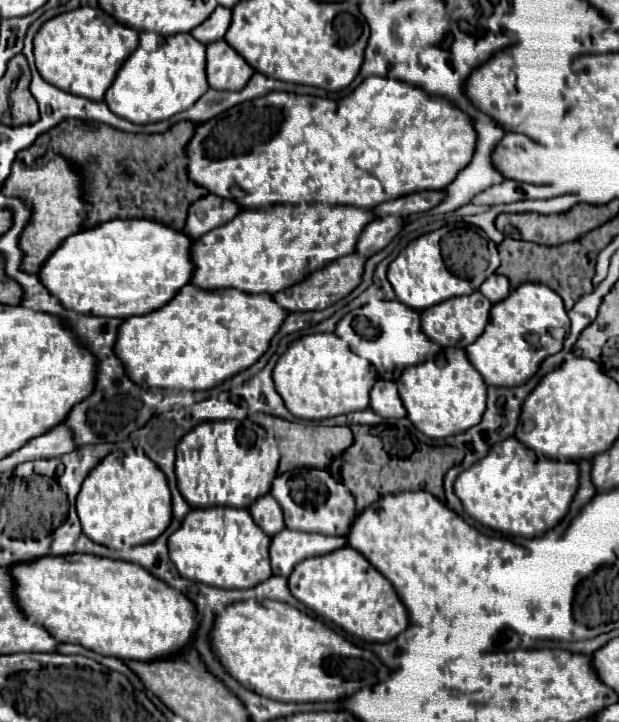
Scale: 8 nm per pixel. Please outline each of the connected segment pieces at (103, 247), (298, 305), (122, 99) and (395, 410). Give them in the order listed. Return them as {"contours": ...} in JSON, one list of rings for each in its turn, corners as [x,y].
{"contours":[[[[148,218],[110,220],[66,238],[38,276],[70,310],[112,318],[140,316],[170,302],[190,282],[192,242],[184,232]]],[[[348,254],[342,256],[334,262],[330,262],[326,268],[310,274],[308,278],[304,278],[302,282],[290,286],[290,290],[282,290],[282,294],[274,294],[274,300],[286,308],[288,312],[306,312],[306,310],[324,310],[332,304],[336,304],[338,300],[346,298],[360,282],[362,282],[362,274],[364,274],[364,264],[366,258],[360,254]]],[[[140,32],[138,48],[118,70],[104,102],[134,124],[152,124],[172,118],[188,110],[208,90],[206,80],[206,46],[192,34],[160,36],[154,32]]],[[[378,380],[370,392],[370,408],[382,418],[404,418],[406,408],[398,396],[396,382]]]]}

